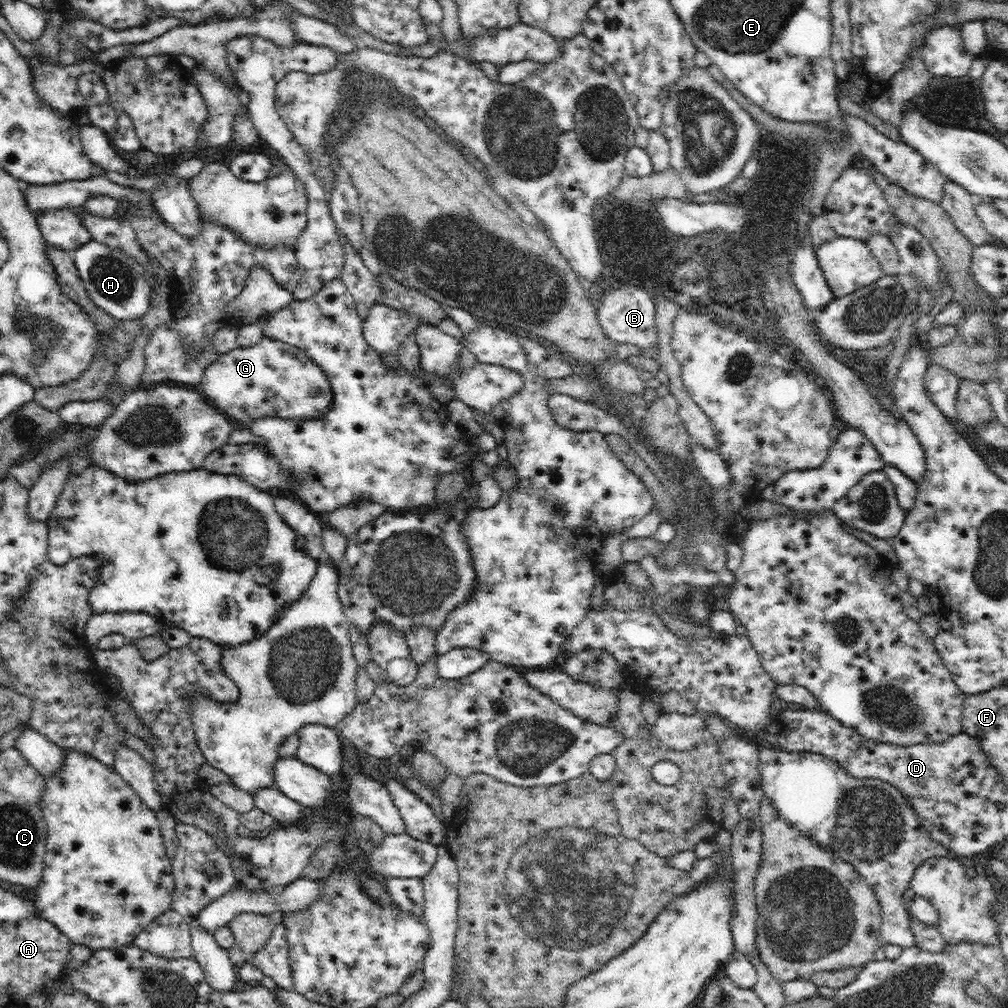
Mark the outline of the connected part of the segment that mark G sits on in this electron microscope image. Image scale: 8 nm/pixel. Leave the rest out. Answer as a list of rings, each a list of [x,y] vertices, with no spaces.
[[[265,336],[258,344],[245,347],[238,345],[229,351],[215,356],[216,359],[205,369],[201,380],[202,390],[208,396],[208,401],[226,414],[228,419],[244,423],[260,417],[276,416],[301,421],[320,418],[328,410],[333,394],[331,384],[304,349]]]

